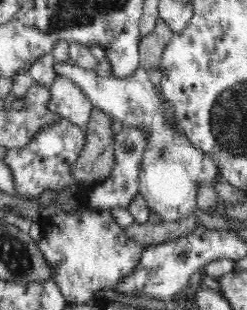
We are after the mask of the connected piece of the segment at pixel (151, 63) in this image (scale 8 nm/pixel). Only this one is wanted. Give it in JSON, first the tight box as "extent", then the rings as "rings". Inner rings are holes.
{"extent":[139,17,174,70],"rings":[[[157,17],[154,30],[139,42],[139,66],[148,70],[156,69],[160,64],[165,45],[172,38],[174,31],[168,27],[162,17]]]}

